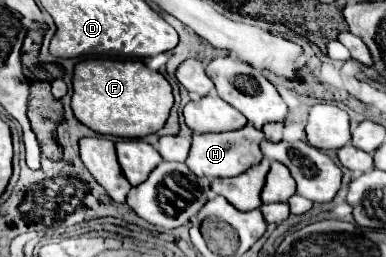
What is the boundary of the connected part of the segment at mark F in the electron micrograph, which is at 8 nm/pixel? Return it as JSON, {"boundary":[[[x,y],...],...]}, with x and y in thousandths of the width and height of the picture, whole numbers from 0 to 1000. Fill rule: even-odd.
{"boundary":[[[228,226],[192,257],[192,451],[228,498],[269,529],[373,537],[409,514],[451,405],[446,335],[415,288],[389,272],[363,233]]]}

